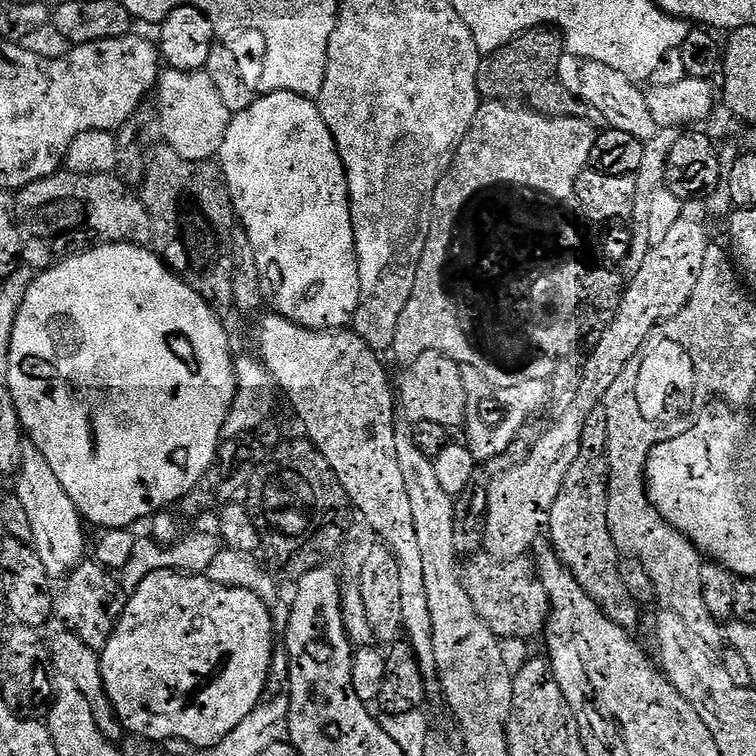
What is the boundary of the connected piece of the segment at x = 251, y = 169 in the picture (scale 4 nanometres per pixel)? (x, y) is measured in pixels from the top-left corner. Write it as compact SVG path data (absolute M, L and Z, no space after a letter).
M269 92L253 100L246 110L235 113L229 122L218 155L218 164L224 173L228 188L232 191L232 204L236 207L236 219L244 226L249 235L250 244L256 251L257 265L263 276L263 283L270 293L270 300L276 303L275 311L279 315L310 328L313 332L344 330L348 323L357 319L362 308L360 298L360 263L356 257L356 239L352 229L352 201L348 198L348 179L344 173L344 163L336 149L334 138L322 118L315 99L299 96L293 92Z

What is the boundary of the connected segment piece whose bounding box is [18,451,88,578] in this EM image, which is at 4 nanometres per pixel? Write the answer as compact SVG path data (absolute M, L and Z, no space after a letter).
M38 451L31 453L27 462L18 493L22 495L23 504L27 505L30 517L31 547L38 554L38 558L42 558L42 566L46 566L49 576L71 577L86 560L84 555L84 551L88 548L88 536L84 533L86 521L74 506L74 498L70 498L62 482L58 482L58 474L54 474L50 462L46 462L44 455Z

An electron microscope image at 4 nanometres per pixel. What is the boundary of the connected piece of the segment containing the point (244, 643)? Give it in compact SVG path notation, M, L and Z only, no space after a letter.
M158 569L158 576L149 574L144 587L137 587L128 597L120 623L100 657L106 694L116 716L133 737L151 742L172 740L182 742L182 724L188 728L188 698L192 690L208 690L202 698L212 710L220 730L230 730L242 722L242 714L250 715L265 699L268 671L272 668L273 609L250 590L227 588L208 579L207 575L191 575L170 569Z

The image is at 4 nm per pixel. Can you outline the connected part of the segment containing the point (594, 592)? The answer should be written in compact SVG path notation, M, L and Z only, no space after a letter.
M602 406L595 408L590 418L586 418L586 426L582 430L582 450L584 456L580 460L578 472L574 467L574 472L566 474L566 482L554 502L552 515L548 518L547 535L552 547L559 553L560 560L570 570L570 574L574 574L578 586L590 594L590 598L615 624L632 630L640 620L640 612L636 609L631 590L624 585L624 576L620 573L621 553L610 534L608 432L606 410Z

